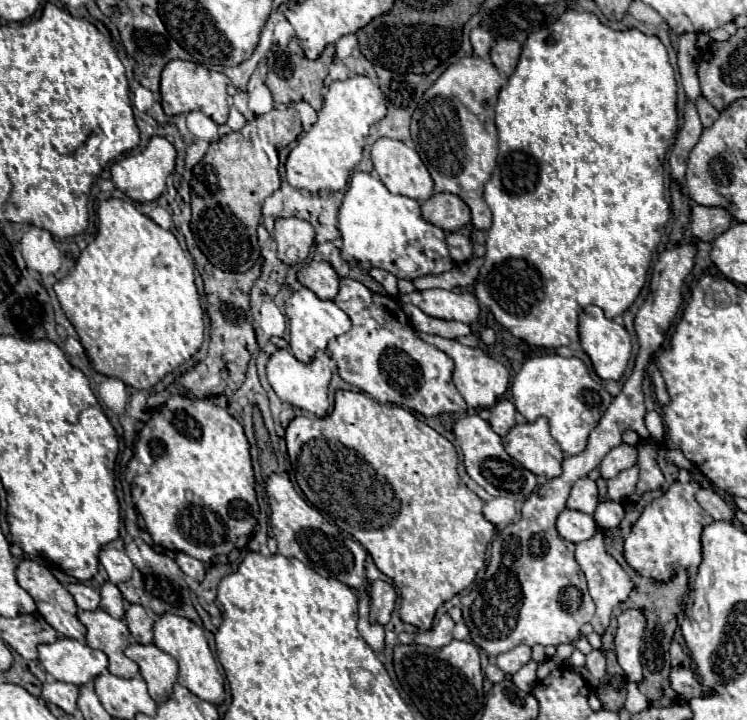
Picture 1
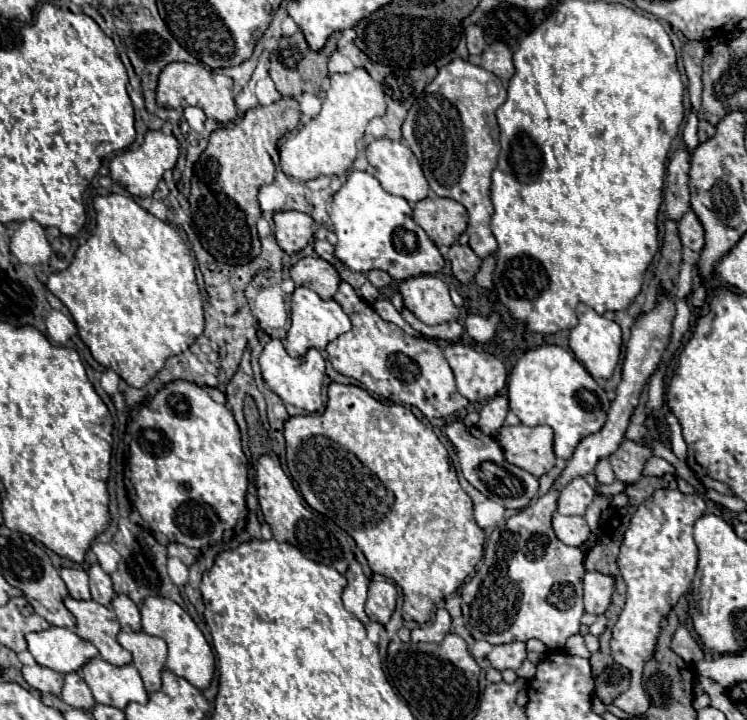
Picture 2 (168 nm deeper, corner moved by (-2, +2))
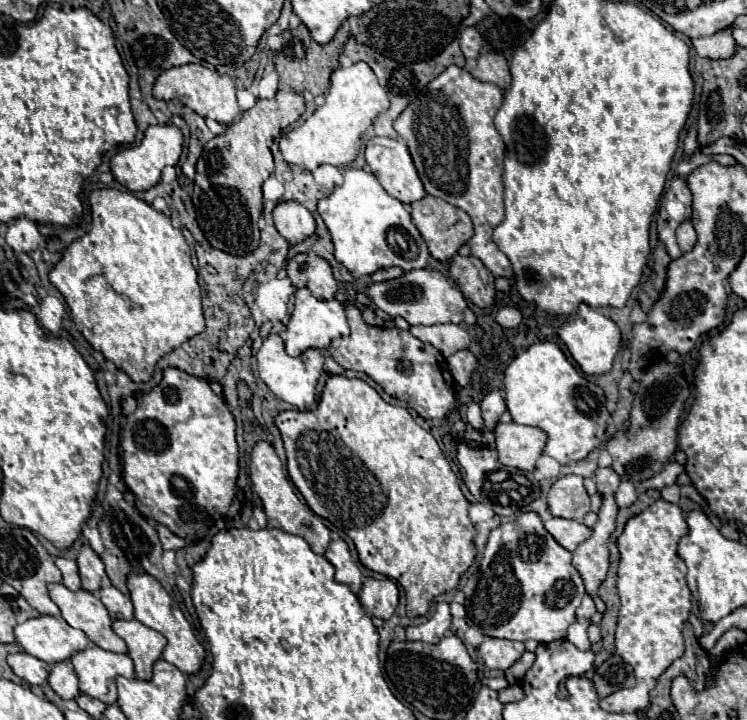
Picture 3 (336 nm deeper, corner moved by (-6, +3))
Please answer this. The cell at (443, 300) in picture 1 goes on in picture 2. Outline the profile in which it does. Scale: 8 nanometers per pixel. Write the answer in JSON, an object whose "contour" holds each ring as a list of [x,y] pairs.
{"contour":[[[420,275],[420,277],[406,279],[398,285],[398,291],[404,295],[404,305],[420,321],[424,321],[428,325],[438,325],[438,323],[448,323],[448,321],[458,321],[460,319],[460,309],[452,303],[450,293],[448,293],[448,285],[434,275]]]}

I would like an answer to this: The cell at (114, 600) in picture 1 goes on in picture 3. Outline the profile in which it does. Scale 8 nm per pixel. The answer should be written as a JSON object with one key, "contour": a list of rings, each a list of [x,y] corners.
{"contour":[[[82,546],[80,552],[78,552],[78,558],[76,558],[76,564],[78,564],[82,588],[88,590],[88,592],[100,590],[102,578],[106,576],[100,556],[90,546]]]}

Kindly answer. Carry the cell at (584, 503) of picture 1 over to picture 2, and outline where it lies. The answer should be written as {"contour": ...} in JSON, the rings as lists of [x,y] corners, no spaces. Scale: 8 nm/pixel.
{"contour":[[[584,477],[572,479],[558,497],[558,513],[562,515],[584,515],[592,503],[596,491],[586,483]]]}

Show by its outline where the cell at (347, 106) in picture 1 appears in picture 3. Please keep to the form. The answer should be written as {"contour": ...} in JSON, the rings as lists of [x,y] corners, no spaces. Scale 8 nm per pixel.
{"contour":[[[356,62],[350,68],[338,68],[330,76],[326,102],[298,128],[280,138],[280,152],[288,164],[302,170],[314,170],[320,164],[346,168],[358,156],[360,134],[364,134],[372,120],[388,106],[388,92],[378,84],[376,74],[366,62]]]}

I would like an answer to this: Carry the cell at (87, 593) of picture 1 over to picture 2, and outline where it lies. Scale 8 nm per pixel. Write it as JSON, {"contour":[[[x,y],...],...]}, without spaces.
{"contour":[[[60,569],[60,575],[70,591],[70,597],[84,601],[90,599],[90,587],[88,587],[90,579],[84,569]]]}

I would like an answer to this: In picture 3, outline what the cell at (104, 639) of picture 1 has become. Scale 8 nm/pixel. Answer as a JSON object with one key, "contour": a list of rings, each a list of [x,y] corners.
{"contour":[[[50,584],[48,586],[50,598],[58,604],[60,616],[72,626],[80,628],[88,640],[92,640],[102,650],[112,650],[116,654],[126,654],[124,640],[114,634],[112,620],[106,606],[96,598],[96,594],[88,590],[72,592],[64,584]]]}

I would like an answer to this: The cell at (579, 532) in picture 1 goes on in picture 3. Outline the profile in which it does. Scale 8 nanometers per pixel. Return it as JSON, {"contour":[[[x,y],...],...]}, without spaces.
{"contour":[[[548,518],[544,520],[544,528],[552,534],[552,538],[564,546],[566,550],[576,550],[584,540],[590,538],[590,528],[586,528],[582,522],[566,520],[566,518]]]}

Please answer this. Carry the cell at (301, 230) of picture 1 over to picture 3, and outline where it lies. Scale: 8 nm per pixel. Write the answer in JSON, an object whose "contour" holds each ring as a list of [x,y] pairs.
{"contour":[[[280,202],[276,204],[274,212],[274,226],[276,230],[290,242],[290,244],[298,244],[304,242],[308,236],[314,234],[316,230],[316,222],[312,218],[312,214],[308,212],[306,206],[302,206],[300,202]]]}

